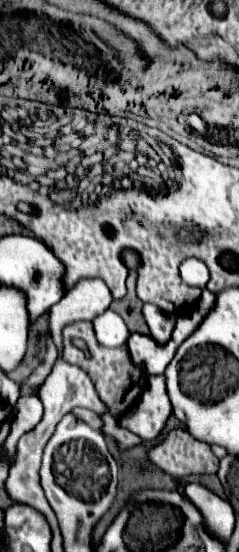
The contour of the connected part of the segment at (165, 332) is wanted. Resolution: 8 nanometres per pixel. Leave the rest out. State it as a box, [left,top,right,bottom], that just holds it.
[142,304,176,346]

